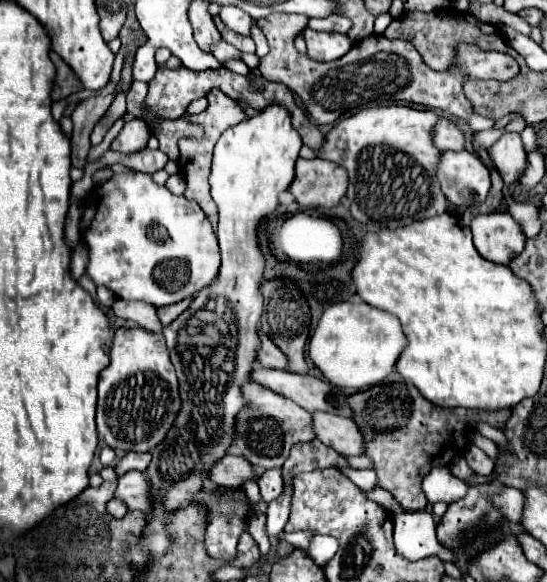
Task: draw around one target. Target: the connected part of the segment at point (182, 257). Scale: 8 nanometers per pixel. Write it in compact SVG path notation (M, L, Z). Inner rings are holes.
M139 171L113 173L111 179L107 179L93 192L96 198L83 209L81 239L89 249L85 273L97 287L107 287L125 301L145 301L155 307L165 307L187 297L195 297L217 277L217 237L205 213L195 201L189 201L183 195L173 195L171 191L167 191L167 187L157 185L149 173Z

